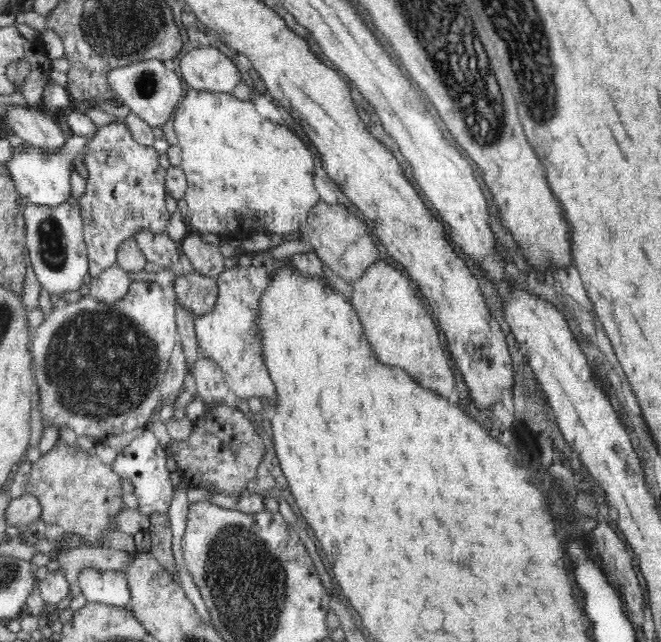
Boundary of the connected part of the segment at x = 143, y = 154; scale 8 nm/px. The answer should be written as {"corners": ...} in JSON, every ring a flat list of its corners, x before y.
{"corners":[[124,123,112,124,94,133,86,146,84,155,87,174,86,191,78,198,79,210,83,219,85,244,89,258,89,274,98,276,105,268,116,263,116,250,127,240,132,240,134,232,149,230,154,233,166,233,171,214,166,208,166,169,159,161,159,155,153,146,142,146,133,141]]}

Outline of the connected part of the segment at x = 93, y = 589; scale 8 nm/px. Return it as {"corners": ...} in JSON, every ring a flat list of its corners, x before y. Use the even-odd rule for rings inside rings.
{"corners":[[86,567,79,572,77,579,87,601,130,610,131,595,125,571,102,571]]}

